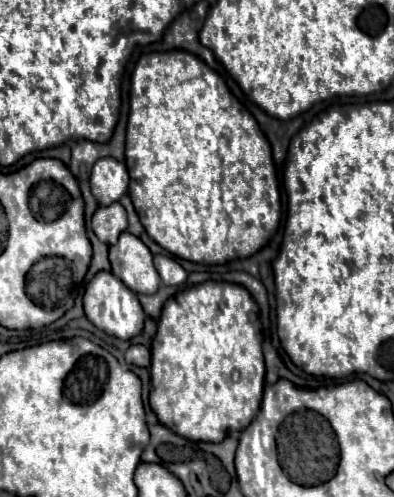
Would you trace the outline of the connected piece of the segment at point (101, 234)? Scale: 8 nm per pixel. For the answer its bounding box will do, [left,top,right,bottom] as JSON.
[92,202,126,244]

